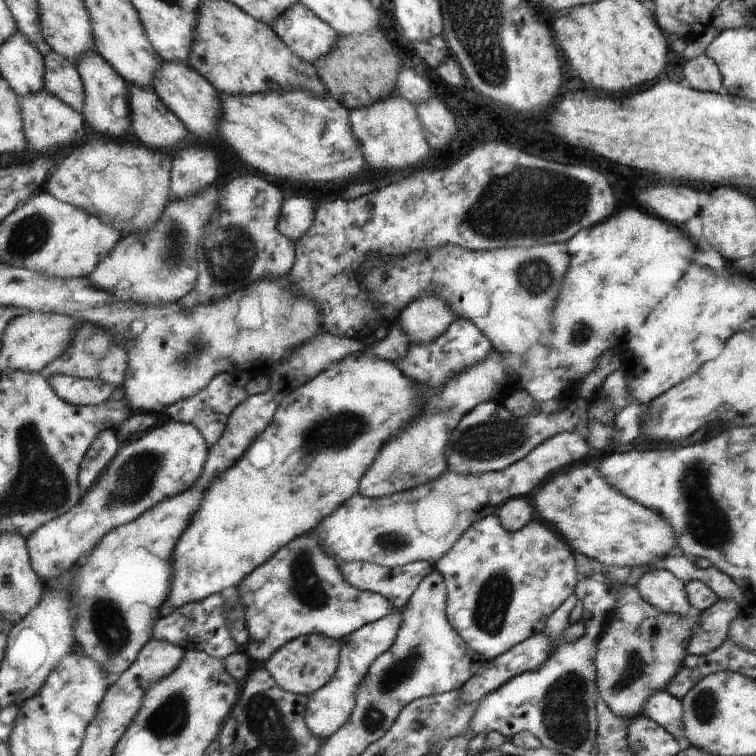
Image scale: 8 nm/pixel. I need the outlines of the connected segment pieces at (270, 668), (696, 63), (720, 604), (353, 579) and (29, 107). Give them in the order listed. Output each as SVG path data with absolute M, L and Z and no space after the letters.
M310 634L308 636L296 638L289 644L277 651L267 661L264 666L266 672L272 676L274 682L286 691L296 695L317 693L322 689L336 673L338 667L338 650L340 650L339 640L327 638L325 635Z
M705 55L687 60L683 74L691 88L698 91L718 93L723 86L718 66Z
M719 600L700 614L700 628L692 634L686 652L703 656L722 645L730 632L730 622L739 615L742 607L734 600Z
M417 561L402 567L386 568L368 562L346 562L340 566L342 578L362 591L379 593L394 603L404 607L414 594L418 584L435 570L427 561Z
M47 90L28 94L24 100L21 100L25 119L25 132L29 139L29 145L32 152L52 152L52 150L64 150L70 148L78 142L78 136L86 132L86 120L83 114L74 110L58 98L49 94Z

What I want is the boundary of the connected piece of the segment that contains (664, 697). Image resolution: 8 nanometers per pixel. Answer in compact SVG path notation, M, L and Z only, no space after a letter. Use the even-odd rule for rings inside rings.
M658 690L655 691L644 710L642 710L642 716L652 719L659 726L665 728L669 734L672 734L674 738L684 740L684 728L682 728L682 718L684 718L684 710L682 710L682 703L680 699L674 698L668 691Z

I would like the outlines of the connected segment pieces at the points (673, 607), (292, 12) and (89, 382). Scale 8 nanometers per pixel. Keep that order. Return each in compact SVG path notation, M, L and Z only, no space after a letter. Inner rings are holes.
M650 569L636 584L642 600L666 614L686 616L693 609L688 587L676 575L664 569Z
M301 2L278 17L272 28L306 64L314 64L332 52L339 37L332 27Z
M54 374L49 382L62 400L82 406L105 404L113 399L114 392L118 390L116 384L100 378L84 379L68 374Z

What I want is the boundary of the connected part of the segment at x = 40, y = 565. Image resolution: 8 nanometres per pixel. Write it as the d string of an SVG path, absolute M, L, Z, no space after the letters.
M171 419L162 422L134 444L125 444L114 461L102 472L102 477L82 501L68 514L38 528L28 538L29 552L36 574L45 585L56 582L88 557L102 540L113 532L138 520L146 510L158 506L166 498L193 489L201 480L209 457L205 438L192 424L178 423Z

